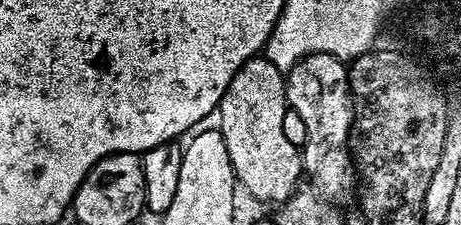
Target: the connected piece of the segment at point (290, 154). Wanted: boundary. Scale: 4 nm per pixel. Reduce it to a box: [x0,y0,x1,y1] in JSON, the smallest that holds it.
[218,57,302,205]

